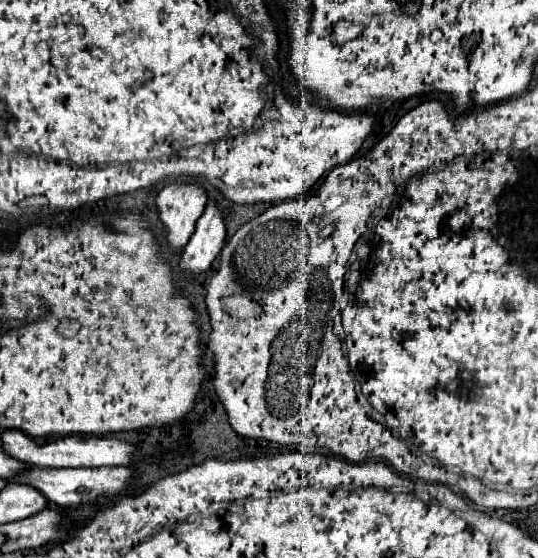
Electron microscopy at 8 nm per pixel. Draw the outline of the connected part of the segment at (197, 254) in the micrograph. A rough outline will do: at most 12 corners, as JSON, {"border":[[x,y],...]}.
{"border":[[208,200],[180,266],[190,274],[210,268],[226,240],[222,208]]}

